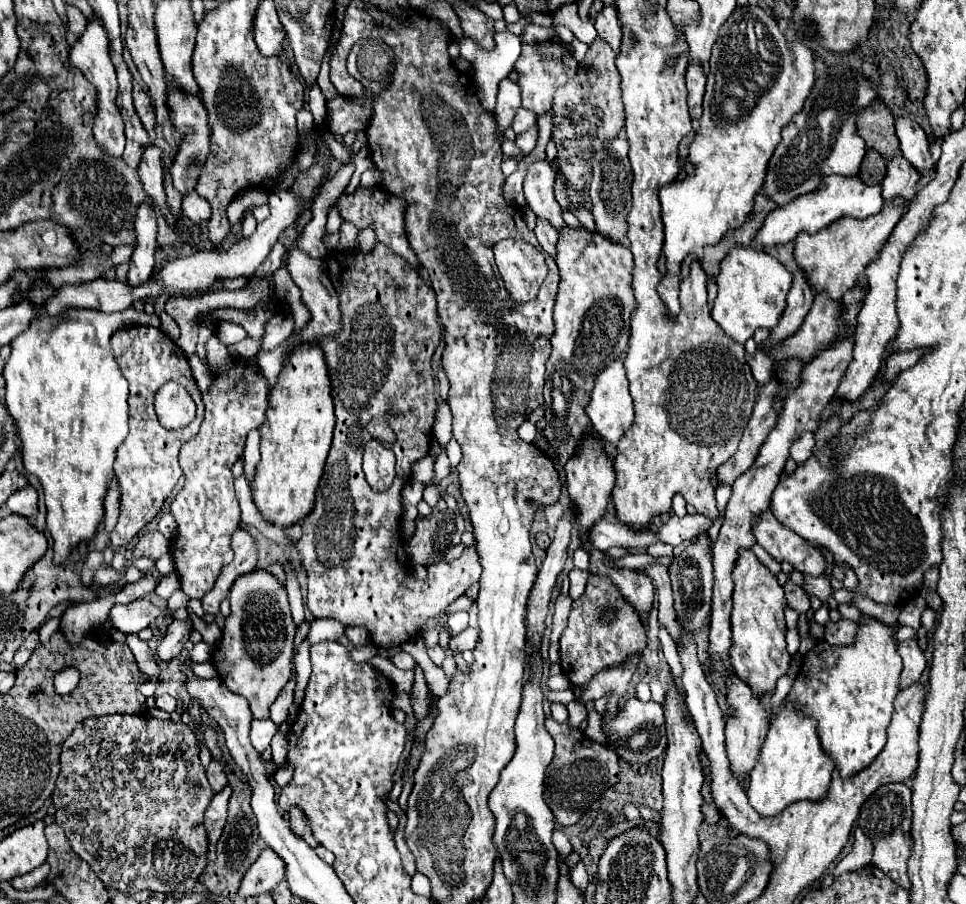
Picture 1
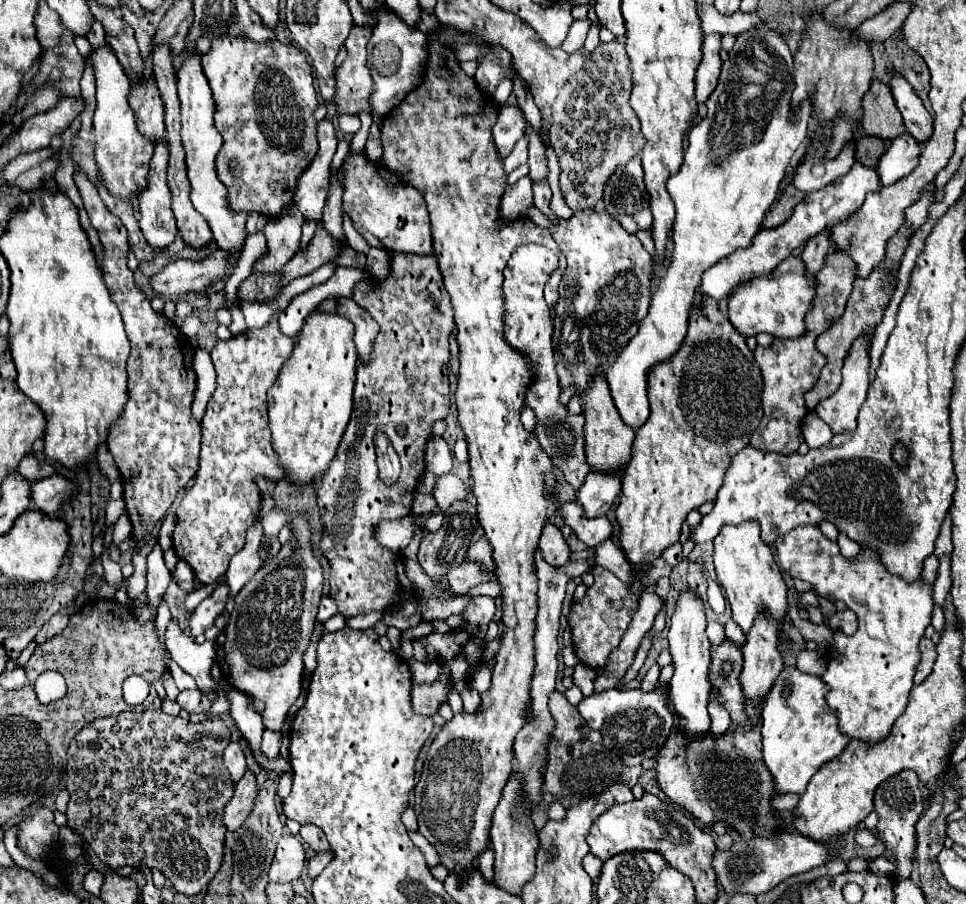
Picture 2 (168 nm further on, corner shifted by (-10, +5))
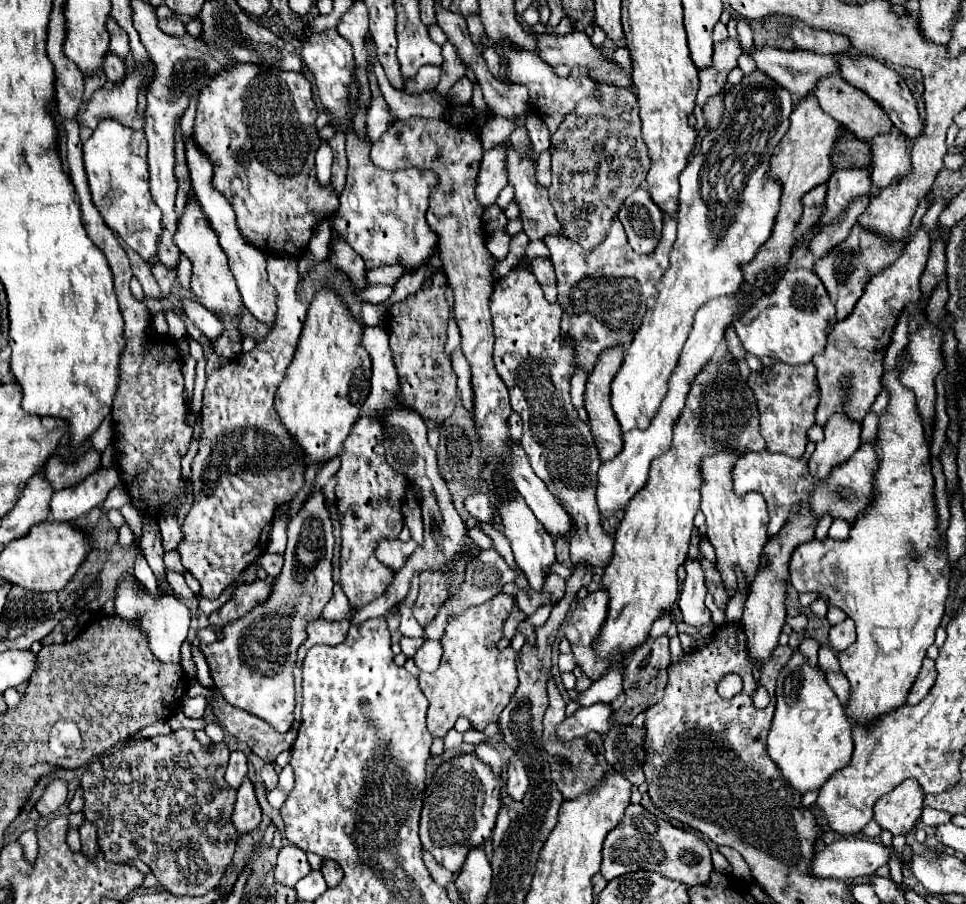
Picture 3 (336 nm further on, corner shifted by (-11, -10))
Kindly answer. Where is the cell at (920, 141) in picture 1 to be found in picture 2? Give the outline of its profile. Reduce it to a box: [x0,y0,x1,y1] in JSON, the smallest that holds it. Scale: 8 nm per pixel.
[892,73,932,143]

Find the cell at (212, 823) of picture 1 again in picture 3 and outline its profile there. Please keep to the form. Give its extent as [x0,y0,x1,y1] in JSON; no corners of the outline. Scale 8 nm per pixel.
[233,778,261,832]

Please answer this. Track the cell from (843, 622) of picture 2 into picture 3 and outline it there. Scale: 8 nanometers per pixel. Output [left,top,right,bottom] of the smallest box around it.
[829,618,855,652]

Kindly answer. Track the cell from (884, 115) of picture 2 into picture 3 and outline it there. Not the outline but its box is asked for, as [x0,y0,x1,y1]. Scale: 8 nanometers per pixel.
[815,74,893,142]

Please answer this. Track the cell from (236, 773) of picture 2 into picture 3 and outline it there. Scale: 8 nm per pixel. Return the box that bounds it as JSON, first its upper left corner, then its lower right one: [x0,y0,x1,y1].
[225,750,247,788]

